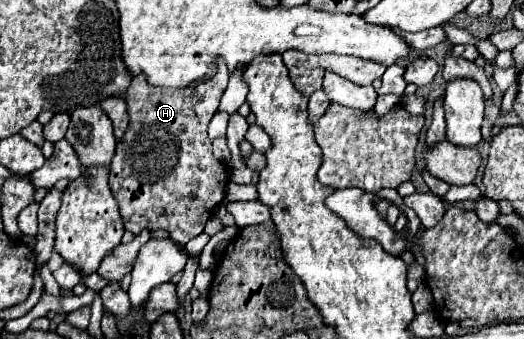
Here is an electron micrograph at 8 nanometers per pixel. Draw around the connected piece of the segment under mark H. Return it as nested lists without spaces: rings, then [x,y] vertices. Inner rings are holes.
[[[221,57],[215,59],[217,73],[211,79],[201,79],[189,87],[153,87],[145,75],[135,75],[127,89],[127,113],[129,127],[117,143],[115,157],[111,161],[109,187],[119,203],[123,225],[127,231],[139,235],[143,229],[165,229],[179,245],[197,237],[215,207],[225,199],[225,187],[229,183],[227,167],[215,159],[207,127],[215,115],[221,95],[229,83],[229,69]]]

